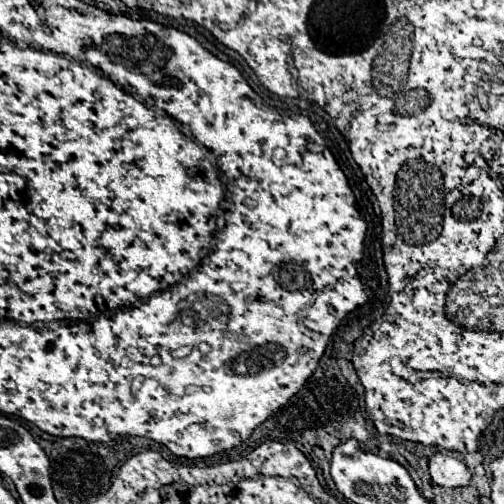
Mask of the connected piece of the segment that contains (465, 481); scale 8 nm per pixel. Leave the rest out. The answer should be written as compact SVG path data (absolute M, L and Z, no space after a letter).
M436 452L434 456L428 458L428 468L430 468L430 476L438 486L446 486L446 488L464 488L470 484L470 470L468 466L450 454L442 454Z

